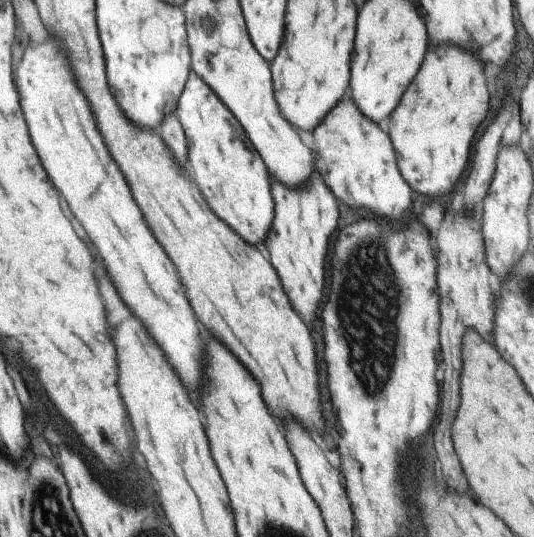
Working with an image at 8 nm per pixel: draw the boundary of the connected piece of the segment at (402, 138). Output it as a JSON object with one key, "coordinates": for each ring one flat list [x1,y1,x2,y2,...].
{"coordinates":[[457,48,427,50,421,68,387,120,386,132,395,152,397,170,413,192,427,198,443,198,451,192,469,162,471,142,487,110,489,92,485,76,473,56]]}

